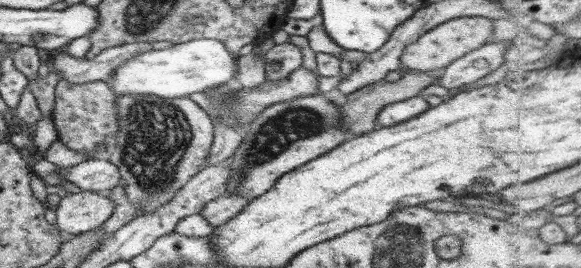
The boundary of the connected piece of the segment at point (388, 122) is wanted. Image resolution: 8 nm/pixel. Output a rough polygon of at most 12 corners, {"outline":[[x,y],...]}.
{"outline":[[425,97],[391,102],[377,112],[381,127],[416,117],[429,107]]}

